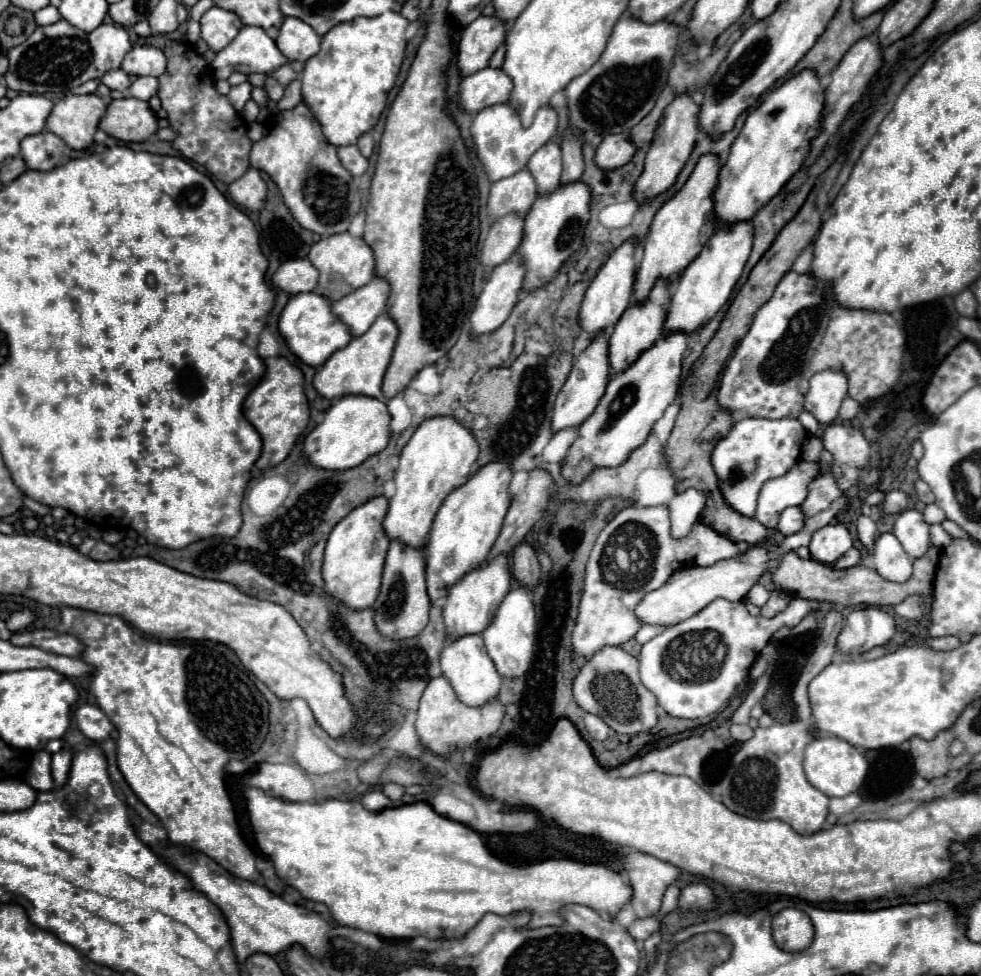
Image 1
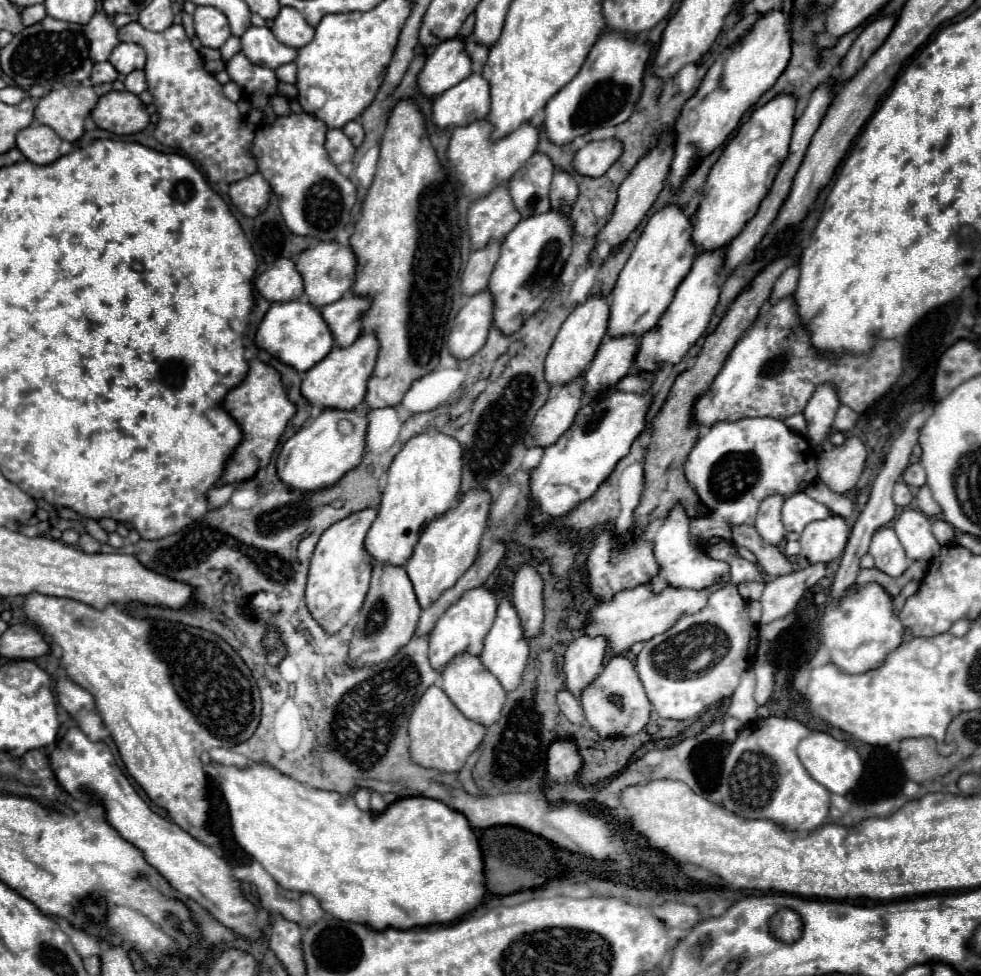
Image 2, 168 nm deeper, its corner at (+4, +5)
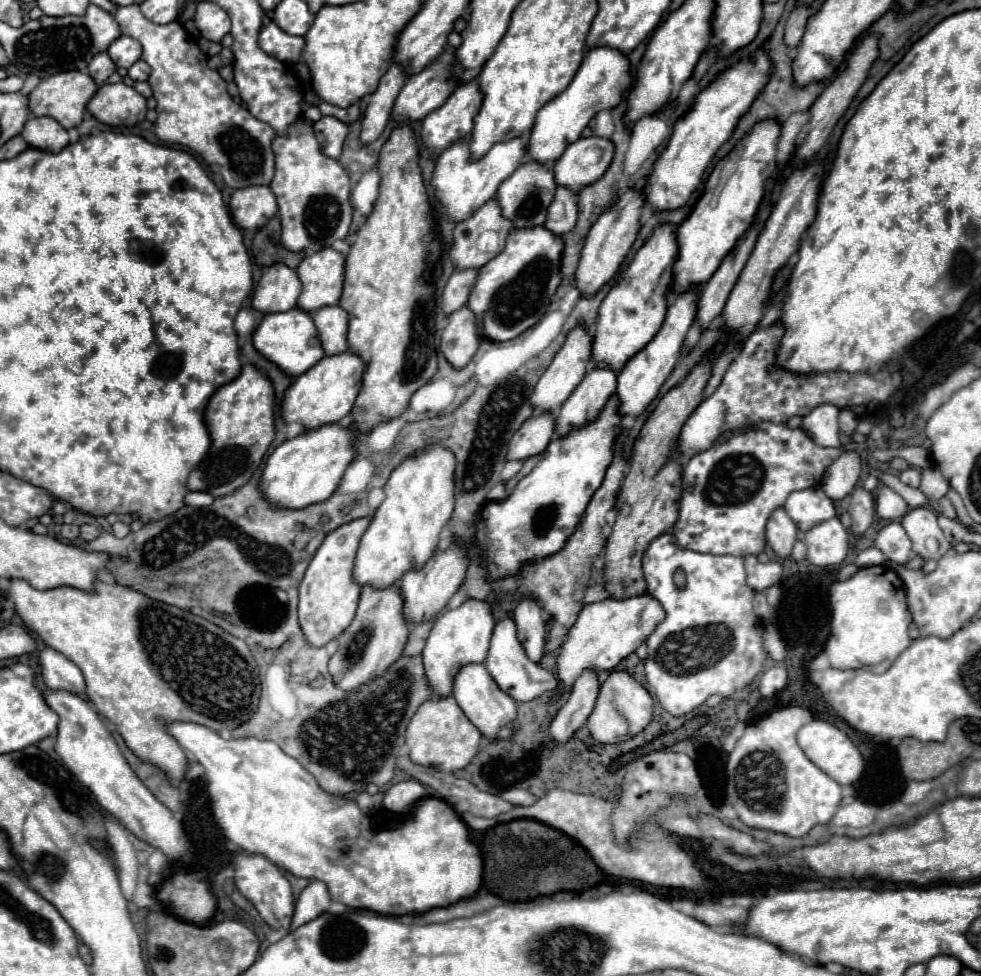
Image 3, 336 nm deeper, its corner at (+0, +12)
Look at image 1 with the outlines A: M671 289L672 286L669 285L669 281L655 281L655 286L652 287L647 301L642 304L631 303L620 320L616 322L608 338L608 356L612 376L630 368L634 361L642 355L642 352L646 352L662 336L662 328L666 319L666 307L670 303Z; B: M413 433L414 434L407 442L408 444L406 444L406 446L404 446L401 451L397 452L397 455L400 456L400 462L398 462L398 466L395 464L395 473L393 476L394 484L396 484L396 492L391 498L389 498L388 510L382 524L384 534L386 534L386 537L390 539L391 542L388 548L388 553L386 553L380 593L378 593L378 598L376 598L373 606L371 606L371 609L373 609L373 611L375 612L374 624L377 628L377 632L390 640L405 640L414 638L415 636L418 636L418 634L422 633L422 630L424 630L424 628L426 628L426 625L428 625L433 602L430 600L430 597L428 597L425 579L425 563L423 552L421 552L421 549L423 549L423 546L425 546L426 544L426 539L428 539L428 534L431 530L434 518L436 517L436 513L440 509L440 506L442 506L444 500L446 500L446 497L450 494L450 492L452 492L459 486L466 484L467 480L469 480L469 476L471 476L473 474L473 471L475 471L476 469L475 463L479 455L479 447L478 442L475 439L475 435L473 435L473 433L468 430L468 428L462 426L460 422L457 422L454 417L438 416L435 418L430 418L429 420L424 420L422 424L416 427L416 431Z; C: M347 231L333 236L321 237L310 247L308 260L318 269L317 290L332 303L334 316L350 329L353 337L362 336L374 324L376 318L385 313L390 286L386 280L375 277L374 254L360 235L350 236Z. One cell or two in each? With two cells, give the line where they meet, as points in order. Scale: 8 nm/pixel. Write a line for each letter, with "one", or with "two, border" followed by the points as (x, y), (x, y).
A: one
B: two, border (391, 541), (395, 539), (420, 550)
C: two, border (374, 277), (364, 285), (332, 303)

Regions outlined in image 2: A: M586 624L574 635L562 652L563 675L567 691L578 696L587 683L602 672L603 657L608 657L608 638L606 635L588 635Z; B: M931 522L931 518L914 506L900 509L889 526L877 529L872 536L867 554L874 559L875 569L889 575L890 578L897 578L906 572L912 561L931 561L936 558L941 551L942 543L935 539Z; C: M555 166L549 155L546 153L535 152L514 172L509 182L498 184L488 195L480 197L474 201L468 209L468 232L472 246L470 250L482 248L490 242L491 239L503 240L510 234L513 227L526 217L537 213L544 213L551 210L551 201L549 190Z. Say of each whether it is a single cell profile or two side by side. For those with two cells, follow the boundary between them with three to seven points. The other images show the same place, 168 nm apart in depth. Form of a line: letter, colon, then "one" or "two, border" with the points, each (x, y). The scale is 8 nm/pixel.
A: one
B: two, border (890, 524), (905, 555), (911, 561)
C: two, border (509, 182), (509, 194), (522, 218)

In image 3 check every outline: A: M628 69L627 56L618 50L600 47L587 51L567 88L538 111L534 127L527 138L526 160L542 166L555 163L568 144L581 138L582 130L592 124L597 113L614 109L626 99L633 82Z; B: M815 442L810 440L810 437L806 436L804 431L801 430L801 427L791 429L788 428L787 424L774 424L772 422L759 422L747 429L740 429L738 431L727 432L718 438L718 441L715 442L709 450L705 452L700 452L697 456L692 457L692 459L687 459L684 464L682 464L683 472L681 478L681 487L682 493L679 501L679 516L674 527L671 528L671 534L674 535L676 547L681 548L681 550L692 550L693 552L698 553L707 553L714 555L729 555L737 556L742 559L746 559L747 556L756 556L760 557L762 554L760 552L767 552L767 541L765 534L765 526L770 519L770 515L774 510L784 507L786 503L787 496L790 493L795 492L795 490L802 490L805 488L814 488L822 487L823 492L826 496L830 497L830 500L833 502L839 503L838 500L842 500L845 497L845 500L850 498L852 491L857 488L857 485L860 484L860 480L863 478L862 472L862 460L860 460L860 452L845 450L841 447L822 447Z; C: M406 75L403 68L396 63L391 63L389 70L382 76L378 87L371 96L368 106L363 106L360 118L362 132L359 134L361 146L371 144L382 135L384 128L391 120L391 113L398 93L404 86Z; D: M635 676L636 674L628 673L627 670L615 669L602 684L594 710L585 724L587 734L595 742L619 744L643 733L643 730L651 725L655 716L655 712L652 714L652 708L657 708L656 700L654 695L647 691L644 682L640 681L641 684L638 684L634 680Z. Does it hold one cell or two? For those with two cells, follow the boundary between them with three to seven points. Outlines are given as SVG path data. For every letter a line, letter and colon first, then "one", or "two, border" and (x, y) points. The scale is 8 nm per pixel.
A: one
B: two, border (845, 450), (825, 470), (819, 486)
C: one
D: one

